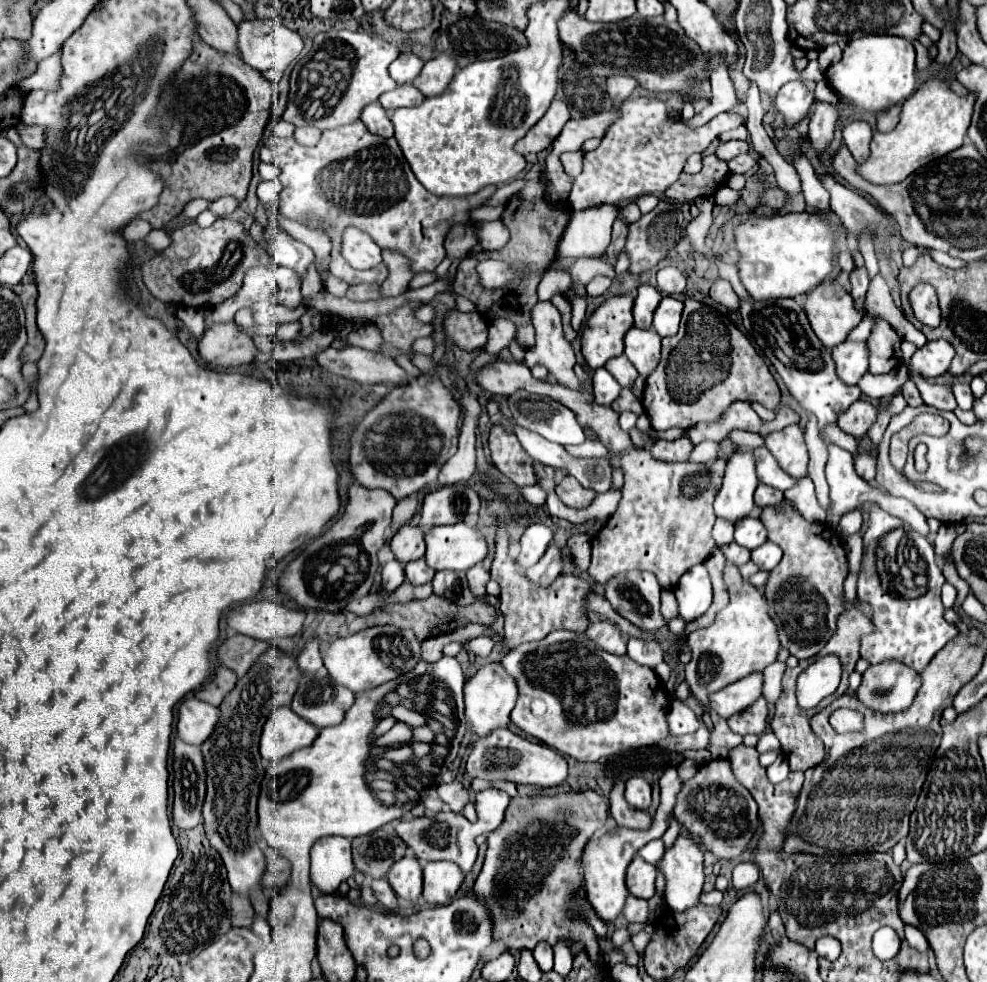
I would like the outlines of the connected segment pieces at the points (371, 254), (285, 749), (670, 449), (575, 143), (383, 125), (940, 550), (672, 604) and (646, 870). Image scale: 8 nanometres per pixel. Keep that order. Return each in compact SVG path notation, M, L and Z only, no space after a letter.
M346 227L342 233L342 257L354 269L370 269L382 261L380 247L356 227Z
M276 707L268 717L262 737L260 753L266 761L280 761L296 749L308 747L318 737L318 729L302 721L290 707Z
M680 437L676 441L658 441L650 453L660 461L686 461L690 451L692 451L690 439Z
M604 111L598 115L590 115L590 117L582 117L582 119L570 119L562 133L556 137L552 149L558 149L558 143L568 149L568 151L580 151L582 143L590 137L602 137L604 131L610 127L610 123L614 123L620 117L618 111Z
M370 103L364 107L362 115L360 115L360 121L366 125L366 129L374 135L380 135L380 137L394 137L394 127L392 127L392 121L388 117L388 113L382 109L380 103Z
M942 525L942 527L940 527L940 531L938 531L936 537L934 537L934 549L936 549L936 555L938 555L940 559L950 557L950 547L952 547L956 535L958 535L958 533L956 533L954 525Z
M662 591L662 615L666 617L666 621L678 615L678 601L672 591Z
M636 855L632 859L632 863L628 865L626 871L626 887L634 897L640 899L650 899L656 889L654 889L654 881L656 881L656 867L648 861L644 861L640 855Z

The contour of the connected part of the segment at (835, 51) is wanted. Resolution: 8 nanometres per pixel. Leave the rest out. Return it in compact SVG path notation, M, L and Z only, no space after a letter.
M838 44L829 45L819 51L818 62L821 64L822 71L840 61L842 58L842 50Z

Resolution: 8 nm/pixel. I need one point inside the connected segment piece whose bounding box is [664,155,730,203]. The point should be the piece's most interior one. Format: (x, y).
(714, 174)

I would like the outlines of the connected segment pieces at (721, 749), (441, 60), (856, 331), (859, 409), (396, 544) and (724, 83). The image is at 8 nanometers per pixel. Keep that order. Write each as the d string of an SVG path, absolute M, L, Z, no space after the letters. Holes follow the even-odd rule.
M712 717L712 723L714 723L714 731L712 731L712 737L710 737L710 753L714 759L718 757L726 757L728 749L732 749L734 745L738 745L742 741L740 735L732 733L726 719L722 717Z
M438 55L422 67L420 75L414 79L414 87L420 89L424 97L436 97L448 89L454 71L456 61L450 55Z
M866 315L864 317L864 321L860 323L860 325L856 326L848 335L848 341L862 341L866 340L872 330L872 325L874 325L874 321L876 321L876 317L874 315Z
M860 399L852 405L852 409L848 409L846 413L842 413L838 417L838 427L854 437L862 437L862 435L866 435L868 427L876 421L876 413L878 413L878 409L870 401ZM846 417L850 419L850 425L844 425Z
M404 525L394 539L390 541L390 547L400 563L410 563L414 559L424 557L424 533L420 527Z
M716 69L716 71L712 73L710 83L712 83L712 101L710 101L700 113L696 113L692 119L684 121L690 129L696 129L696 127L708 123L708 121L710 121L712 117L716 117L718 113L732 111L732 107L738 103L734 85L732 85L726 69Z

